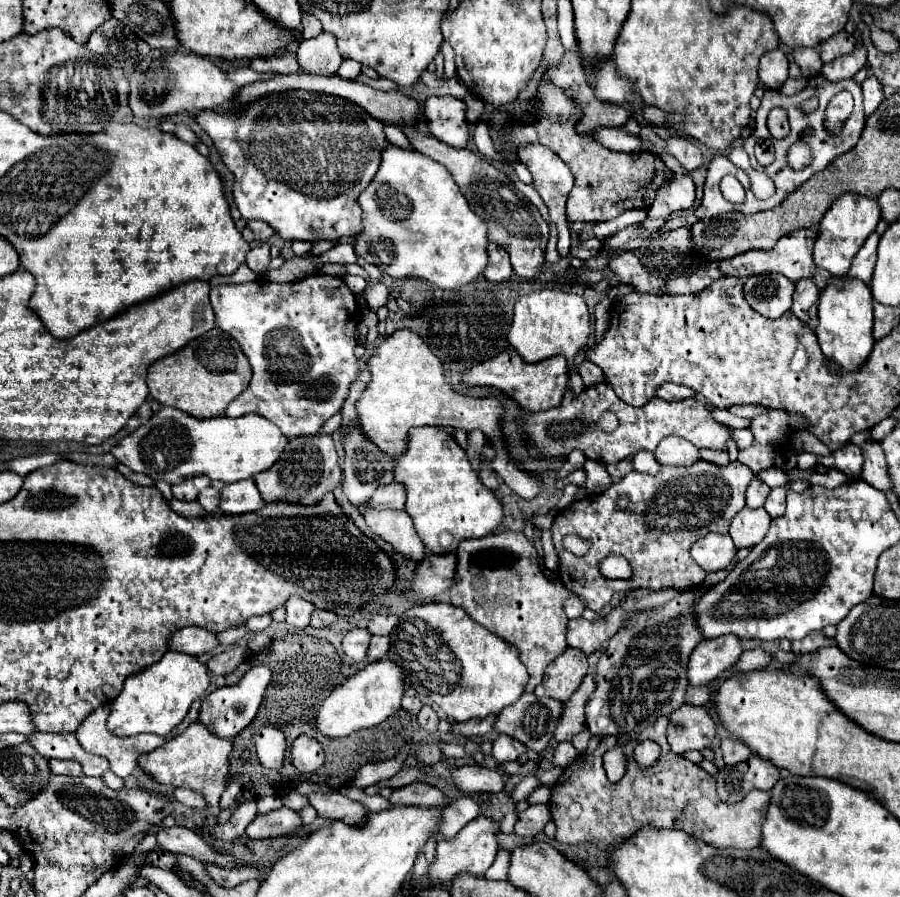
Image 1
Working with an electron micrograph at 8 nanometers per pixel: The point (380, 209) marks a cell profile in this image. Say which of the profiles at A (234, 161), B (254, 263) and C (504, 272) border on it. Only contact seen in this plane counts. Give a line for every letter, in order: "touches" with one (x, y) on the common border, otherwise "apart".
A: touches (365, 188)
B: apart
C: touches (487, 259)

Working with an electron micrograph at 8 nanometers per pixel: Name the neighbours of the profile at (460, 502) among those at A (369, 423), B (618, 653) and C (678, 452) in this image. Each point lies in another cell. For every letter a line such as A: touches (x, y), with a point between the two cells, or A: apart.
A: touches (411, 428)
B: apart
C: apart

